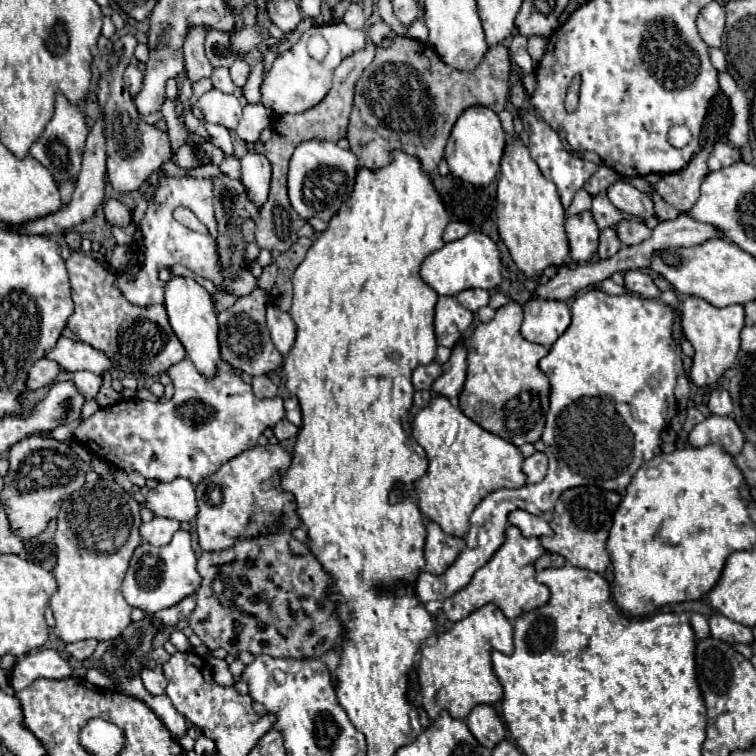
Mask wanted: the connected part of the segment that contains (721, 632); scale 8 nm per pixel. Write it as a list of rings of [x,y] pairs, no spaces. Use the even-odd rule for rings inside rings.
[[[714,614],[710,616],[710,630],[714,638],[720,638],[728,644],[736,644],[736,642],[752,642],[752,628],[732,622],[730,618],[724,618],[722,614]]]

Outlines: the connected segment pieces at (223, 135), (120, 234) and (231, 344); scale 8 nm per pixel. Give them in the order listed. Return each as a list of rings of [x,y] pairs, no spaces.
[[[205,123],[204,126],[210,135],[210,142],[220,148],[226,156],[232,156],[234,150],[230,130],[223,126],[210,123]]]
[[[130,224],[128,228],[112,228],[112,234],[114,238],[118,240],[118,244],[132,244],[132,236],[134,236],[134,224]]]
[[[260,286],[254,288],[248,296],[238,298],[226,312],[218,314],[218,342],[220,342],[220,354],[222,360],[228,362],[232,368],[246,372],[250,376],[264,376],[280,368],[282,354],[274,346],[268,326],[266,326],[266,304],[268,304],[268,292],[264,292]]]

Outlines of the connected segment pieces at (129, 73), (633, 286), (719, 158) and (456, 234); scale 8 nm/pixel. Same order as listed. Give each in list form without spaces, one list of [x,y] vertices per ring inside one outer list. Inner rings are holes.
[[[130,64],[130,66],[126,68],[126,72],[124,72],[124,84],[128,86],[130,94],[136,96],[136,94],[140,92],[140,88],[142,88],[142,72],[140,72],[136,66]]]
[[[630,270],[624,274],[624,286],[628,292],[638,294],[642,298],[658,298],[660,290],[656,288],[656,284],[652,282],[652,278],[642,272],[642,270]]]
[[[716,142],[714,144],[714,150],[712,150],[712,156],[708,160],[708,168],[710,170],[720,170],[720,168],[726,168],[734,162],[740,162],[742,160],[742,154],[738,148],[726,144],[726,142]]]
[[[450,222],[446,226],[446,232],[444,232],[444,240],[446,242],[454,242],[456,238],[464,238],[468,232],[472,232],[472,226],[466,224],[466,222]]]

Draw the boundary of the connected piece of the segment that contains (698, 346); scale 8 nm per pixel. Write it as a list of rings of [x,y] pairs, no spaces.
[[[688,296],[684,300],[682,332],[684,332],[684,338],[694,346],[694,358],[692,358],[694,364],[690,370],[690,378],[698,388],[714,386],[724,374],[724,370],[736,366],[742,328],[744,328],[744,306],[740,304],[716,308],[698,296]]]

